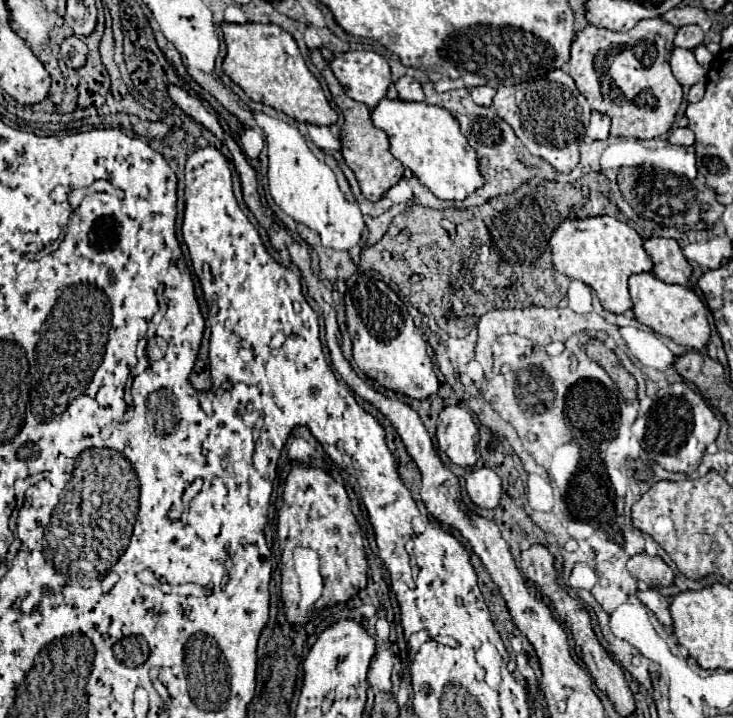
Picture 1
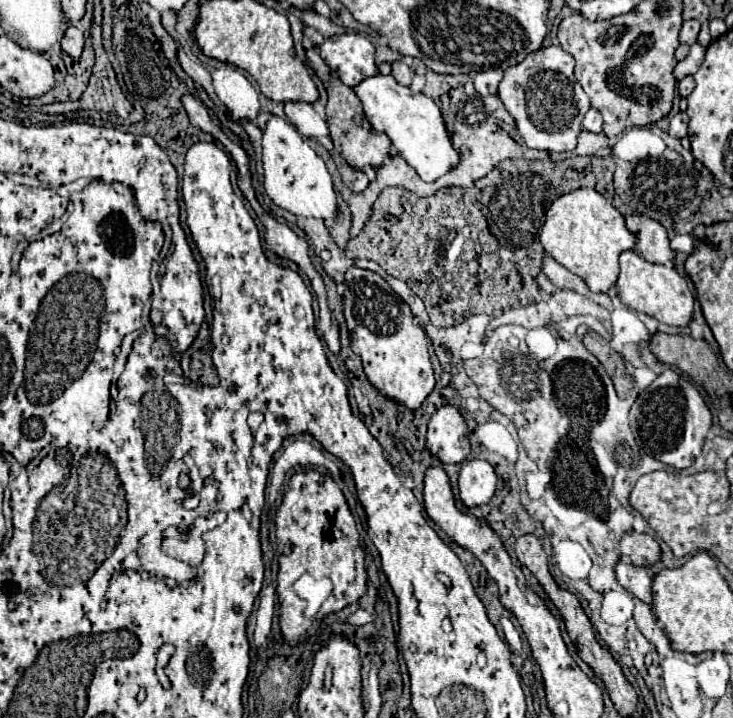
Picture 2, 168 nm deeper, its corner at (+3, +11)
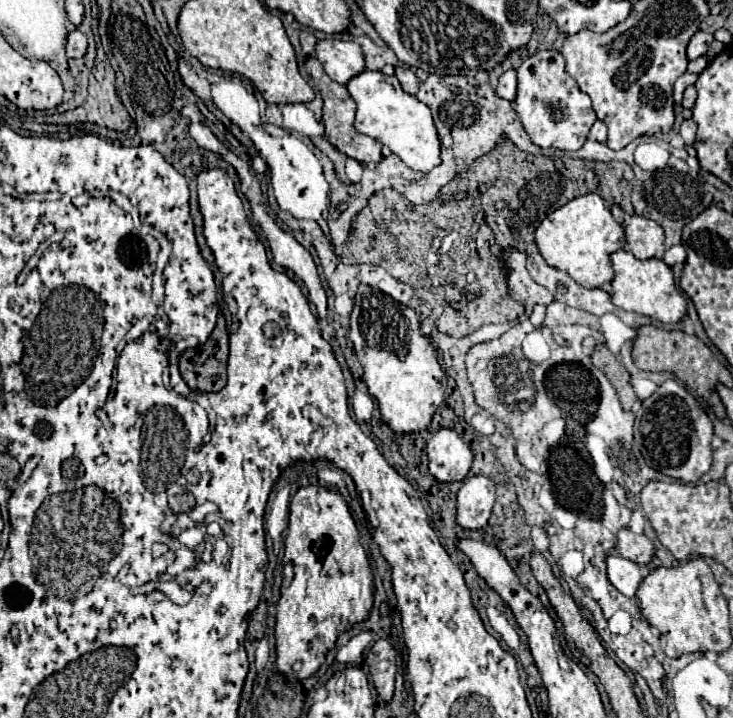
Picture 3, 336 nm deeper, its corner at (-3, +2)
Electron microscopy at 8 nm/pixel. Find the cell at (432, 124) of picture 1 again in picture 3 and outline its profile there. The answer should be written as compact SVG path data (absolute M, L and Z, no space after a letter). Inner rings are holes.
M364 69L358 73L358 77L352 77L346 83L346 89L358 105L354 127L360 133L378 139L382 145L388 145L390 151L396 153L410 169L428 173L440 163L440 141L430 109L414 95L406 93L398 85L396 77L388 77L382 71Z

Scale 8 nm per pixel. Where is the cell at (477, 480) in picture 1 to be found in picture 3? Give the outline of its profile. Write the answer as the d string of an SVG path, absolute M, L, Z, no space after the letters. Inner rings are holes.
M484 475L464 479L464 485L456 493L456 523L462 529L482 529L492 513L494 491L496 485Z

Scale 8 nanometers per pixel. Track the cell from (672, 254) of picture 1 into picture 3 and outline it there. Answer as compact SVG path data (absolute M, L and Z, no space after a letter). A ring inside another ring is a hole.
M612 205L612 217L624 227L626 243L636 259L662 259L664 255L664 231L656 221L640 215L628 215L618 205Z

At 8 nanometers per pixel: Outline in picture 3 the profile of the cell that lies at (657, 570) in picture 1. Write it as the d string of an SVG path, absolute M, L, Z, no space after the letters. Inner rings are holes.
M628 527L618 531L618 541L616 546L609 552L618 553L638 565L646 565L654 557L654 545L646 535L636 535Z

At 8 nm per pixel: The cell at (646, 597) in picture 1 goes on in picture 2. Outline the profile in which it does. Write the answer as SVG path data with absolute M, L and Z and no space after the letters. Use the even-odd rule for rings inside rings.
M620 560L616 564L618 582L636 598L646 604L652 604L652 572L642 566L634 566L628 560Z

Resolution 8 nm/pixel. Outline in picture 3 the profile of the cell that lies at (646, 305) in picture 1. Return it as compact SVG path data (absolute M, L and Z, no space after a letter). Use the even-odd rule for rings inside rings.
M614 251L610 255L610 261L614 269L614 277L610 281L612 285L610 297L616 307L646 315L662 323L678 323L682 319L682 315L686 313L686 299L682 291L678 291L674 283L674 275L662 259L652 257L652 259L640 261L628 251Z

